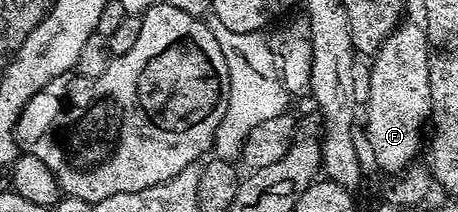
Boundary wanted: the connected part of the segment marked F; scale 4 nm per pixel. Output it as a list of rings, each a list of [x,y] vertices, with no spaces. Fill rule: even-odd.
[[[403,21],[398,28],[382,42],[373,56],[374,64],[370,67],[370,92],[364,95],[364,111],[366,107],[366,139],[370,142],[370,151],[374,154],[374,163],[382,171],[401,173],[415,162],[418,150],[424,147],[424,132],[430,117],[430,39],[427,28],[421,22]]]

